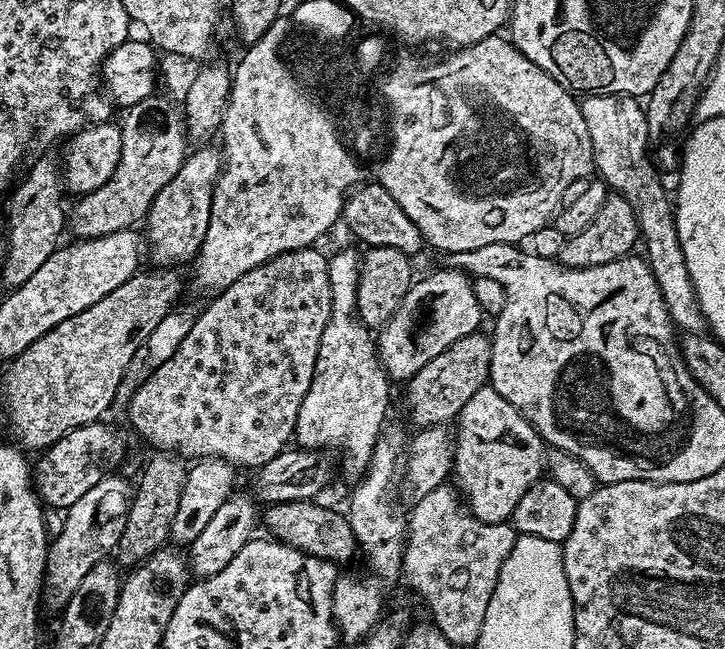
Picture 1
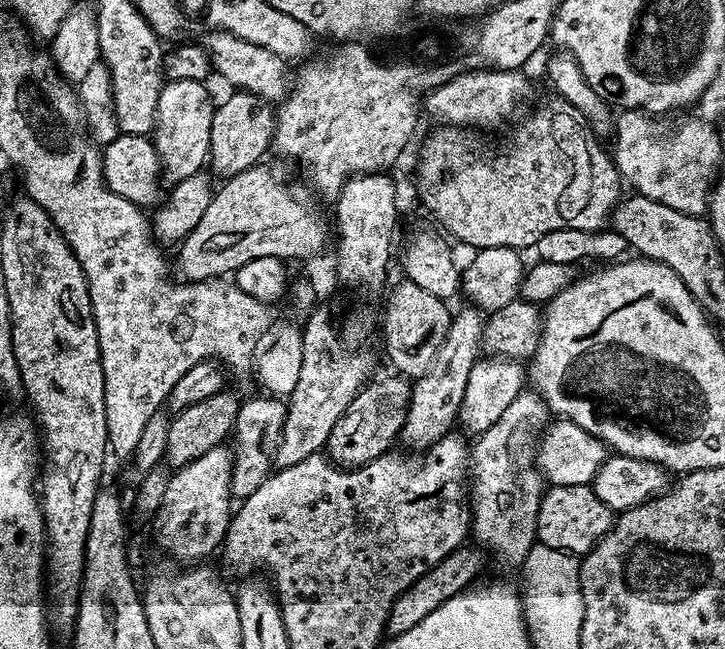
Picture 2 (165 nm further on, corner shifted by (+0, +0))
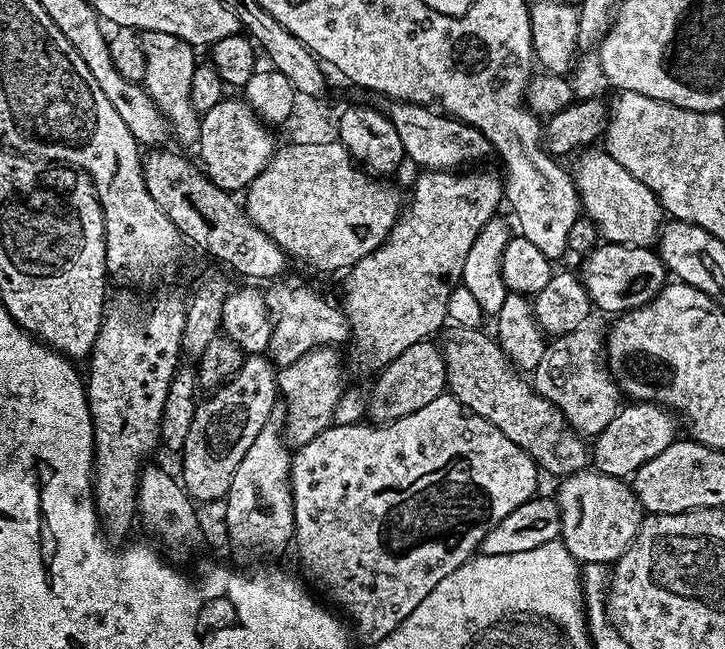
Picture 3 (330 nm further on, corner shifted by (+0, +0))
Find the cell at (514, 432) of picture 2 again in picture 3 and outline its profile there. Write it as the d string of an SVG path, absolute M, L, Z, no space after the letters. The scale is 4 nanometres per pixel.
M585 326L565 336L555 337L548 344L546 354L542 354L542 362L538 362L534 373L534 387L539 396L545 396L568 420L569 426L588 438L595 438L601 430L610 426L610 422L622 407L622 393L602 359L606 348L602 332L592 327Z

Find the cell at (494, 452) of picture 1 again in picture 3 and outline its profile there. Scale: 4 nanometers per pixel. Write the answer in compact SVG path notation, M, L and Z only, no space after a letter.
M628 402L617 412L616 417L594 438L590 448L590 460L595 471L621 478L631 477L650 458L662 454L678 438L677 417L659 404Z

